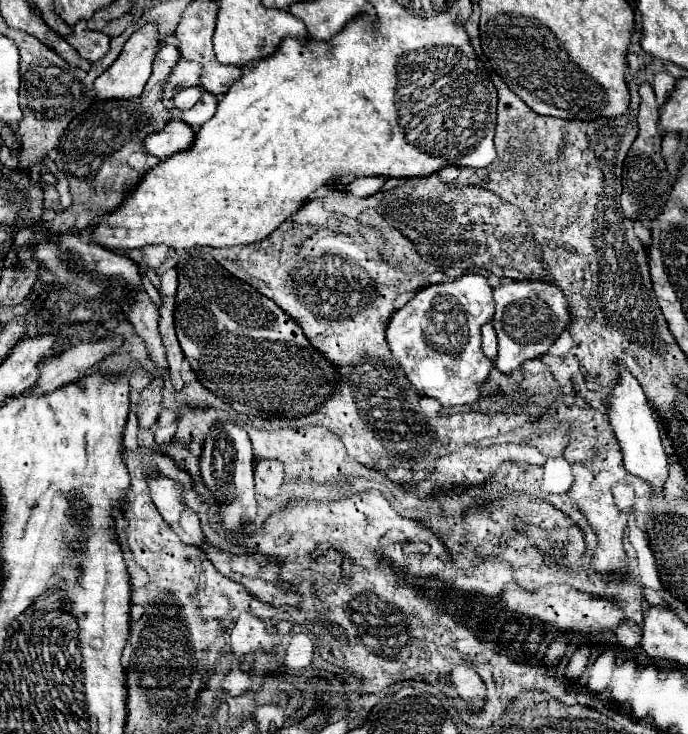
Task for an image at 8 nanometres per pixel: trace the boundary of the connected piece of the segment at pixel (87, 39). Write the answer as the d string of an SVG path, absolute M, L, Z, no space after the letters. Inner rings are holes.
M82 19L72 27L72 33L66 37L66 41L80 53L80 57L88 61L98 61L98 57L102 57L108 51L110 37L102 31L90 31L86 27L86 21Z

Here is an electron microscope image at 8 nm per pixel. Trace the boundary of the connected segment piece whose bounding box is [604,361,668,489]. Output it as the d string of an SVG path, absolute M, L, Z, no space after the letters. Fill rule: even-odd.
M616 361L618 367L618 381L610 387L608 395L604 397L604 403L608 407L608 421L610 427L618 439L620 451L622 451L622 463L626 471L630 471L636 477L642 477L648 481L654 489L660 489L668 479L668 457L662 447L662 437L658 429L658 421L652 417L652 407L648 405L648 399L636 381L636 377L626 369L622 361Z

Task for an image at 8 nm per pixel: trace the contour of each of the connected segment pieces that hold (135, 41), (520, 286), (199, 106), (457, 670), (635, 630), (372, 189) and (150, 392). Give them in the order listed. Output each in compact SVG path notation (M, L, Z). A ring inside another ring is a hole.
M146 23L142 29L134 31L132 37L126 41L116 63L94 81L98 99L132 99L132 97L140 95L146 81L152 75L152 61L154 61L154 55L160 47L162 47L162 41L160 41L160 33L156 29L156 23Z
M522 279L522 281L502 283L494 289L494 301L496 301L496 313L492 325L498 335L496 369L500 369L502 373L520 369L524 361L548 353L550 345L570 323L568 303L562 291L544 281Z
M206 91L206 93L204 93L204 99L202 99L200 103L196 103L192 109L188 109L188 111L178 111L178 109L174 109L172 113L178 115L182 121L190 123L194 129L198 129L202 123L206 123L208 119L214 117L216 107L218 107L218 97Z
M458 665L450 671L448 683L456 691L456 695L464 701L468 701L468 707L472 711L480 711L486 701L486 685L482 677L468 665Z
M626 619L618 625L616 637L626 649L634 649L640 643L640 625L636 625L632 619Z
M358 177L346 185L344 193L354 195L354 197L368 197L368 195L374 195L380 189L384 189L384 183L386 183L386 179L382 179L382 177Z
M156 377L156 379L152 379L152 383L140 395L138 423L144 429L154 427L154 423L158 419L158 413L160 413L160 407L162 407L162 385L164 385L164 379Z

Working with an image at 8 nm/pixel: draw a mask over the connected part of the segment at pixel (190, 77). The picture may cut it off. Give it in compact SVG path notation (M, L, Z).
M186 59L178 61L178 67L174 69L174 73L168 79L168 85L164 91L166 93L164 103L168 105L172 101L172 97L176 95L176 91L182 91L190 85L200 85L200 75L202 75L202 67L198 63L186 61Z

